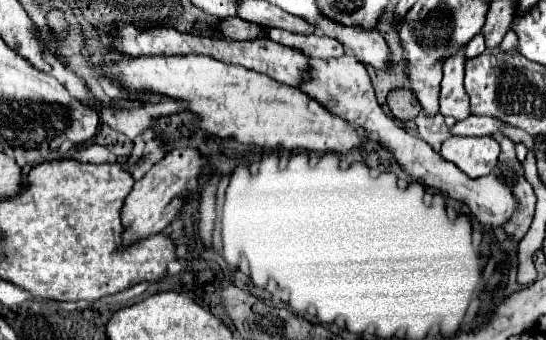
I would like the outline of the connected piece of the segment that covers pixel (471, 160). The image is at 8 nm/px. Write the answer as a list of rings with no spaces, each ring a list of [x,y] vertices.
[[[450,137],[442,143],[440,155],[446,161],[452,161],[468,173],[470,177],[482,177],[492,173],[492,169],[498,165],[500,145],[494,141],[494,137]]]

